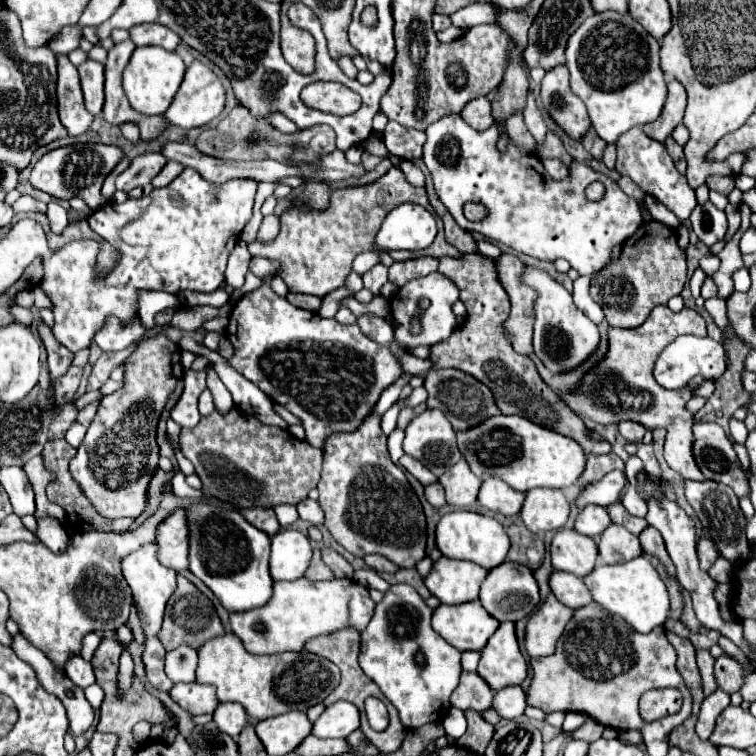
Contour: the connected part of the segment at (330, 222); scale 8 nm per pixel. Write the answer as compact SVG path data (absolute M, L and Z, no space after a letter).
M392 166L388 174L384 174L374 184L334 190L330 198L330 208L324 212L296 208L286 210L280 216L280 234L272 242L254 240L248 244L248 250L252 256L264 256L280 262L278 276L284 280L288 292L322 298L324 294L344 286L346 276L352 272L352 262L360 252L380 250L374 238L381 227L382 217L402 202L420 204L434 214L426 190L412 186L406 180L404 172Z

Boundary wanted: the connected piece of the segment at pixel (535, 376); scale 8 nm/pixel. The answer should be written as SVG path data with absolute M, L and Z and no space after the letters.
M462 254L460 258L444 256L440 258L438 272L446 274L446 278L450 278L460 290L460 300L468 310L468 318L452 332L448 340L432 346L430 360L434 362L434 368L458 368L472 374L492 390L502 414L524 416L540 426L574 438L586 454L610 454L610 442L590 440L584 422L548 388L548 384L540 378L534 362L528 356L514 352L510 340L502 334L502 322L510 314L510 300L498 282L496 260L480 254Z

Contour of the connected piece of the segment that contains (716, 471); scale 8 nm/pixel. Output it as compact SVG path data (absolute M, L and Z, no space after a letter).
M714 422L694 424L694 458L708 480L730 486L738 498L750 496L748 476L736 458L732 440Z

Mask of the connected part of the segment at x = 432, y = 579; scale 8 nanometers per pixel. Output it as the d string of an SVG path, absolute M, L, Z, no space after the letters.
M442 556L426 576L426 586L444 604L464 604L478 598L486 574L488 570L474 562Z

